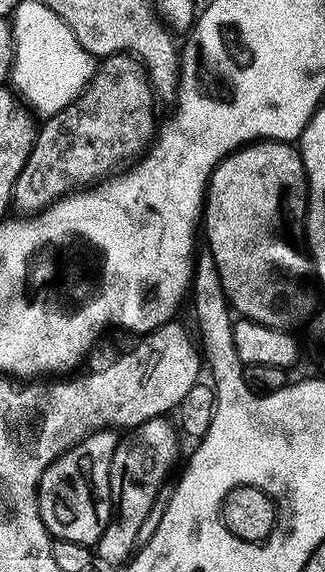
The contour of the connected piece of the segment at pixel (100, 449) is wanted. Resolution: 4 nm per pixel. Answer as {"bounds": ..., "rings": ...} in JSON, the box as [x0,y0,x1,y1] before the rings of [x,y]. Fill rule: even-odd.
{"bounds":[37,428,118,547],"rings":[[[102,428],[95,434],[88,434],[82,442],[71,447],[66,454],[60,454],[41,477],[41,484],[37,489],[39,516],[54,539],[75,540],[75,544],[96,547],[99,536],[103,536],[113,515],[113,497],[109,477],[111,476],[111,456],[115,456],[118,441],[118,431],[113,428]]]}

